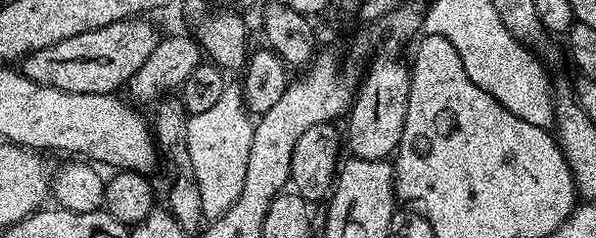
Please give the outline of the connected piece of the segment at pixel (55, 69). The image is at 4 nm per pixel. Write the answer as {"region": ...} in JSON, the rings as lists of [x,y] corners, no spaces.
{"region":[[[144,17],[114,21],[114,25],[90,29],[90,33],[66,37],[66,41],[58,41],[58,45],[46,45],[46,49],[38,49],[26,56],[22,74],[39,87],[53,87],[66,93],[110,95],[119,92],[134,73],[146,65],[146,57],[154,53],[158,34],[155,25],[148,21]]]}

